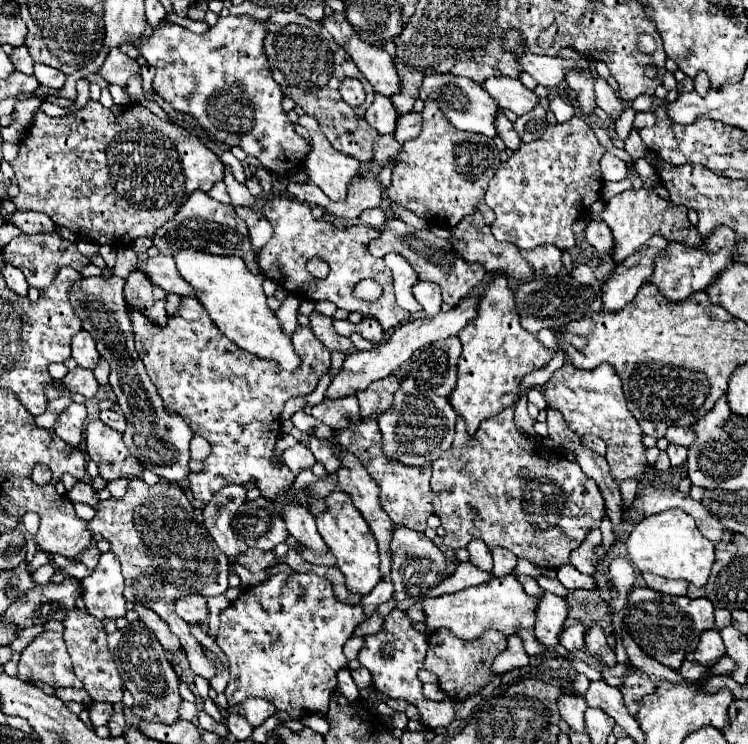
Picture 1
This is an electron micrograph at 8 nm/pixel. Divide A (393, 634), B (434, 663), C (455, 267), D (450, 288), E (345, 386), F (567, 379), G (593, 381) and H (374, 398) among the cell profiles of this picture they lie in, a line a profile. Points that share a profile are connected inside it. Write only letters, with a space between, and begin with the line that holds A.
A
B
C D
E
F G
H

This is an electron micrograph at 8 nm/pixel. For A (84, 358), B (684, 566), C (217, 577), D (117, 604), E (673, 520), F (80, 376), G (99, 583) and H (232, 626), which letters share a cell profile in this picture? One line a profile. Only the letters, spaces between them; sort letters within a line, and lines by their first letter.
A
B E
C
D G
F
H

